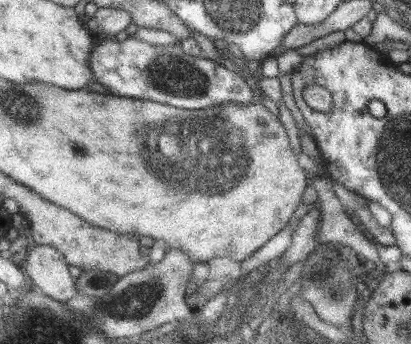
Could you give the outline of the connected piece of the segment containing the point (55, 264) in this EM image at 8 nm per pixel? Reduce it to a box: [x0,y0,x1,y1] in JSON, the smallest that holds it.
[23,244,77,301]

